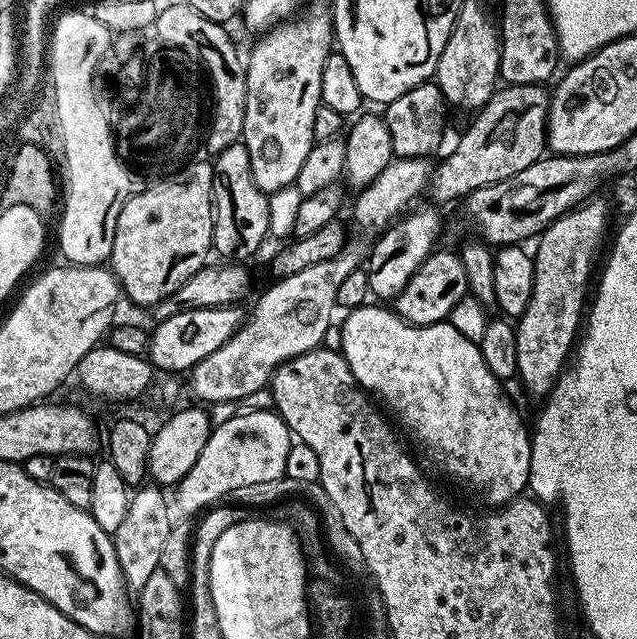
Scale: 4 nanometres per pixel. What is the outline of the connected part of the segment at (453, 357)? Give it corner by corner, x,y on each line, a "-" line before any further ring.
368,303
359,306
358,309
350,310
344,316
347,318
343,321
343,346
341,346
341,352
353,371
355,382
363,386
368,394
374,395
376,398
379,396
391,408
392,415
415,436
415,441
423,448
424,455
445,476
452,477
455,481
464,481
487,504
484,506
502,507
516,500
528,488
531,479
531,439
529,429
528,426
527,429
523,426
523,421
519,418
518,411
511,406
510,399
503,394
504,386
493,375
493,371
489,371
489,367
485,367
485,359
481,359
481,351
478,344
467,339
457,327
451,325
450,320
439,321
436,325
409,325
407,322
402,321
398,313
390,308
387,309
382,309
381,306
374,305
374,303

